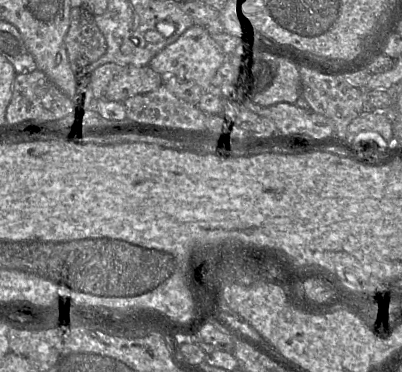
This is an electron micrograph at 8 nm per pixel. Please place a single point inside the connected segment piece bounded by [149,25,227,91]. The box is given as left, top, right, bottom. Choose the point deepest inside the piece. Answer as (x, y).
(195, 56)

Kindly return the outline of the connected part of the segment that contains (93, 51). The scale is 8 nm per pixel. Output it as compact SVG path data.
M86 6L71 8L70 26L64 45L75 72L99 62L106 56L107 39L97 24L97 16Z

